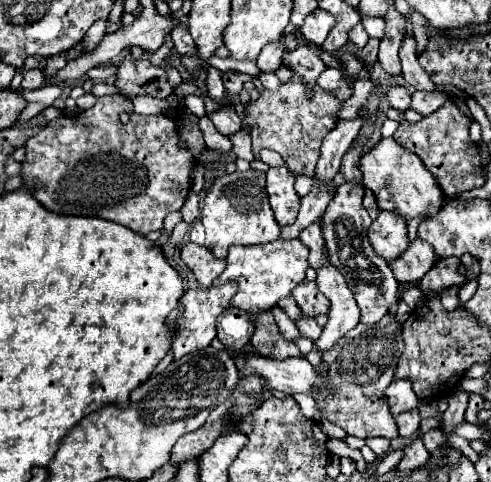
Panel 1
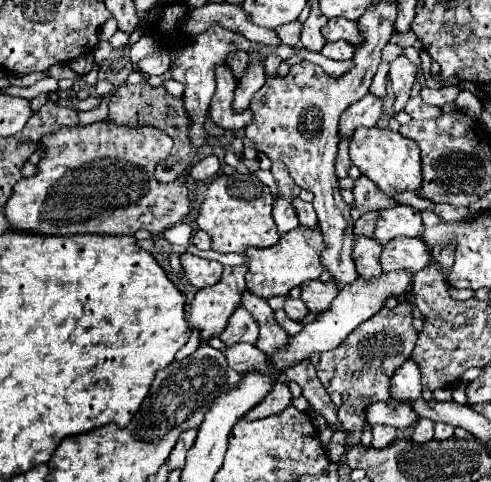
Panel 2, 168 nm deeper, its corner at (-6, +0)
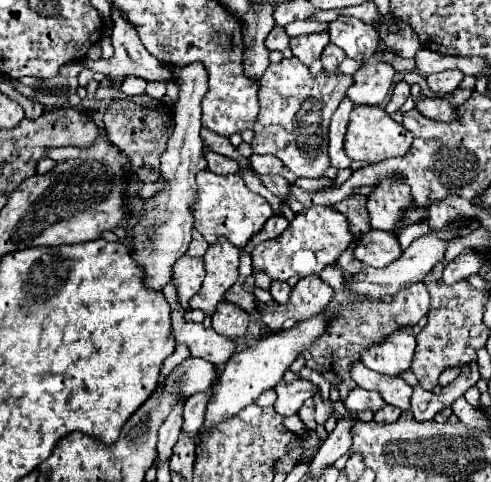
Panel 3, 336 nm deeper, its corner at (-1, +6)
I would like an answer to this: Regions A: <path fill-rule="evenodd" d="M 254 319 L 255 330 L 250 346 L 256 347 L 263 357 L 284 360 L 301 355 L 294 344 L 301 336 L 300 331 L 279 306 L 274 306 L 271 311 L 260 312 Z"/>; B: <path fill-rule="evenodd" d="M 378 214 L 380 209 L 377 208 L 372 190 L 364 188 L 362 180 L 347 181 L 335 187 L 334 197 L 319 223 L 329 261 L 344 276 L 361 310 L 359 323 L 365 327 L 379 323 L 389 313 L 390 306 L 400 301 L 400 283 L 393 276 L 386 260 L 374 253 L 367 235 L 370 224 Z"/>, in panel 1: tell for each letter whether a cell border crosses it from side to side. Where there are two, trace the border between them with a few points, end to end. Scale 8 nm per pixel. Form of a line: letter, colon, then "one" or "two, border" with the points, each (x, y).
A: two, border (271, 311), (270, 313), (279, 333), (293, 342)
B: two, border (364, 188), (360, 199), (361, 205), (373, 218)

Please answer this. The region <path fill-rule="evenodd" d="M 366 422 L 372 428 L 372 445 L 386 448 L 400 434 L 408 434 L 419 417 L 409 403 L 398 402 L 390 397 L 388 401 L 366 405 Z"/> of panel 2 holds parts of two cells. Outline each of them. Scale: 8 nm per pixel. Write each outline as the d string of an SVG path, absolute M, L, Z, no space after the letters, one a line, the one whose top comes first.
M390 397L388 401L366 405L366 422L370 427L385 425L394 427L400 434L408 434L419 417L409 403L398 402Z
M376 425L371 428L373 434L371 443L375 448L386 448L400 435L399 431L390 426Z

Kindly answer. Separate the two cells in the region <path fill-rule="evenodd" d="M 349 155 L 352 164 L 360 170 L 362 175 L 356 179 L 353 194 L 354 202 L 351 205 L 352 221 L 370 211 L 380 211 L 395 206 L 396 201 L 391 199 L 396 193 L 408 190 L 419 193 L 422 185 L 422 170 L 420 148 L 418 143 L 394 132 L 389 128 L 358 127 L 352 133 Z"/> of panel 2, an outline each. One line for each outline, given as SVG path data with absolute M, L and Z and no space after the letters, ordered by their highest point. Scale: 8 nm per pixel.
M376 126L358 127L352 133L349 155L352 164L362 175L372 180L386 196L393 197L405 190L419 193L419 187L422 185L420 148L418 143L402 136L399 131L394 132L389 128Z
M364 175L356 179L352 192L354 194L354 202L350 209L352 221L358 220L360 216L370 211L388 209L397 204Z

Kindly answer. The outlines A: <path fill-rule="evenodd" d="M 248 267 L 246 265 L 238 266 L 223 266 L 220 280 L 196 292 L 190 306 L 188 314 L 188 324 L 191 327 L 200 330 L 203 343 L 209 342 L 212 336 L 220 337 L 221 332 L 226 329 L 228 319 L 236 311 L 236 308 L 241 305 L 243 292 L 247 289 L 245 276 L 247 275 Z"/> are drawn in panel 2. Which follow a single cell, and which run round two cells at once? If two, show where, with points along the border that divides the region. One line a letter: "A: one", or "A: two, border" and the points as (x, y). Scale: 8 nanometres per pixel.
A: one

